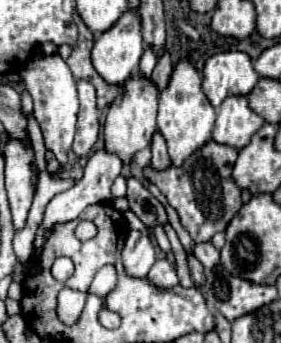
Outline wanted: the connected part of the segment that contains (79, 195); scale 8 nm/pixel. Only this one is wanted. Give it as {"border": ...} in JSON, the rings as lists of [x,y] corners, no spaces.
{"border":[[[104,149],[96,151],[96,153],[90,157],[90,161],[88,161],[88,165],[86,165],[86,169],[84,169],[84,177],[82,177],[80,181],[76,181],[72,189],[54,195],[54,197],[50,199],[50,203],[46,205],[46,209],[44,209],[44,219],[42,219],[42,223],[38,225],[38,231],[36,231],[36,237],[34,237],[34,253],[32,253],[32,255],[34,255],[34,257],[40,255],[44,243],[46,243],[46,237],[48,237],[48,233],[50,233],[50,229],[52,229],[54,225],[74,221],[88,205],[102,203],[104,199],[108,199],[108,197],[110,197],[110,187],[112,187],[114,179],[120,175],[120,169],[122,169],[122,161],[120,161],[116,155],[110,155],[110,153],[106,153]]]}

